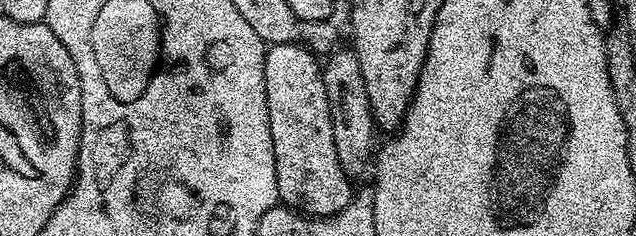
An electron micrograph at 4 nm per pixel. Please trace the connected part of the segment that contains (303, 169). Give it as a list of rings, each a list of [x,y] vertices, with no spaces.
[[[302,43],[270,46],[265,55],[265,99],[279,201],[308,217],[340,213],[352,199],[353,181],[337,160],[320,58]]]

